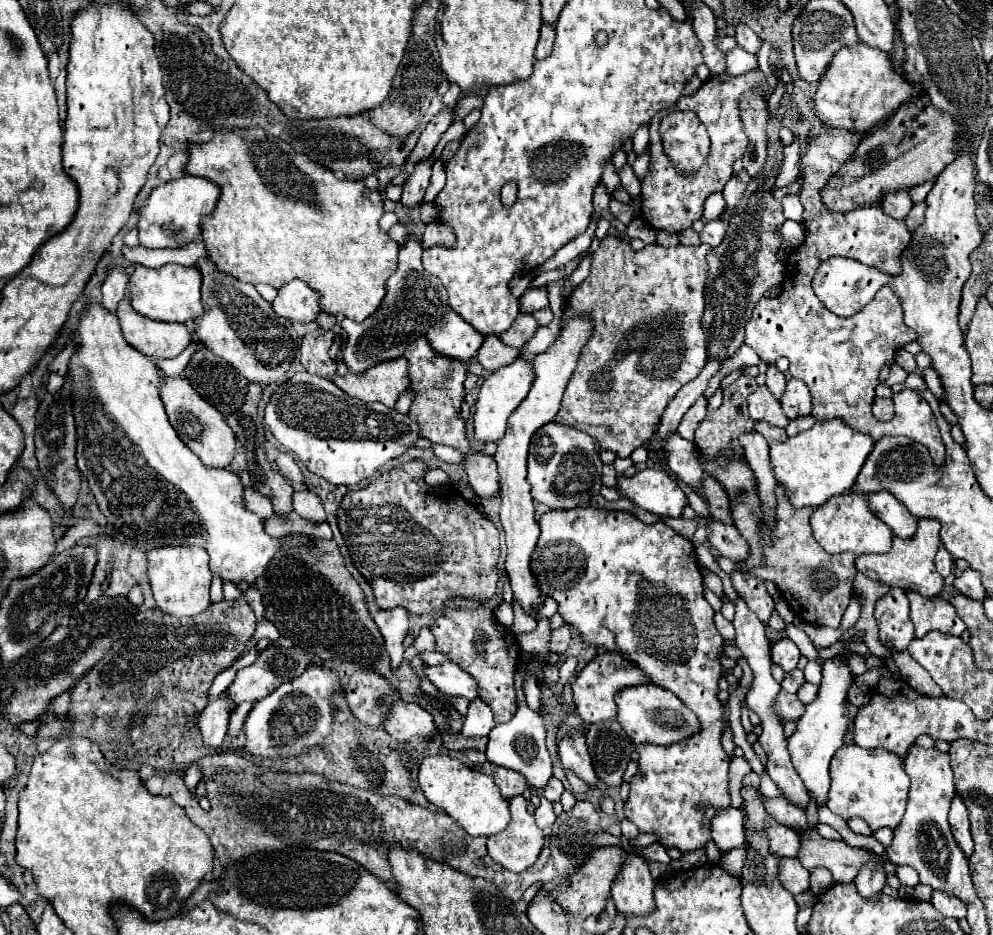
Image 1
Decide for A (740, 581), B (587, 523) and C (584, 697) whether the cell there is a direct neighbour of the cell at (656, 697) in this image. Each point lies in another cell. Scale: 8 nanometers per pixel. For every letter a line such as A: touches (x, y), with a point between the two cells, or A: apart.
A: apart
B: touches (686, 706)
C: touches (621, 690)

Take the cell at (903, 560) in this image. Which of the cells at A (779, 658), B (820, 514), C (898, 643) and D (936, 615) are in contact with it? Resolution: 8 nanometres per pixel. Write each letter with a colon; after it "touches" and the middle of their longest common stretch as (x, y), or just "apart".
A: apart
B: touches (878, 553)
C: touches (898, 586)
D: touches (920, 593)

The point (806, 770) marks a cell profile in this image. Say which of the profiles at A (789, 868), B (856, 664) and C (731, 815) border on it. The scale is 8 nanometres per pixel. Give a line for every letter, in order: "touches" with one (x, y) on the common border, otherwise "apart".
A: apart
B: touches (848, 666)
C: apart

